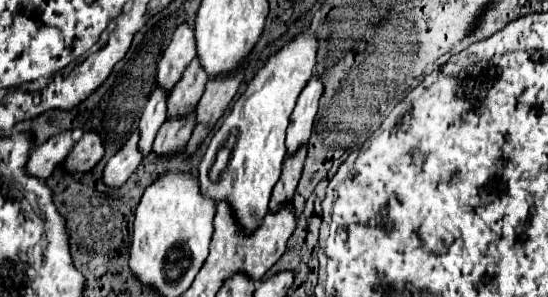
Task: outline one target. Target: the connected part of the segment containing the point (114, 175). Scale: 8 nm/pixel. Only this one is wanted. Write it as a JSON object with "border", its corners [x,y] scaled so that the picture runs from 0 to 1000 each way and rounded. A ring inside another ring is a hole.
{"border":[[[252,441],[241,448],[234,461],[234,475],[226,481],[226,495],[208,529],[197,535],[197,549],[186,576],[186,616],[193,630],[208,630],[208,636],[223,630],[234,609],[234,596],[252,569],[259,522],[248,502],[248,488],[252,488]]]}

